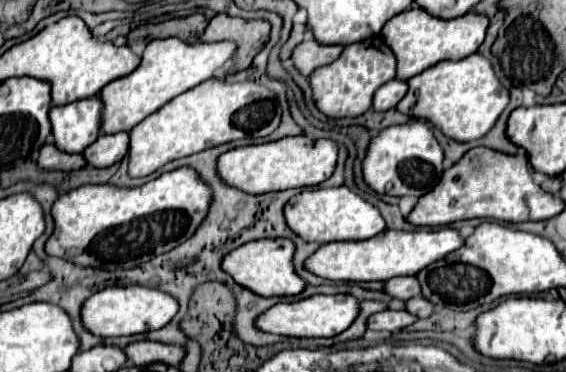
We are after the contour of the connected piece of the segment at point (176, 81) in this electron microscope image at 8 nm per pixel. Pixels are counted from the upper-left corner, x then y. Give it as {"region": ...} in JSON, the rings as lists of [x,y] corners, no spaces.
{"region":[[[164,38],[164,40],[148,42],[148,46],[142,52],[138,68],[128,76],[112,80],[100,90],[98,94],[102,100],[100,132],[102,134],[130,132],[148,114],[156,112],[160,106],[170,102],[174,96],[198,86],[200,82],[208,78],[214,78],[214,74],[232,60],[234,48],[236,46],[232,46],[232,42],[186,44],[178,38]]]}

